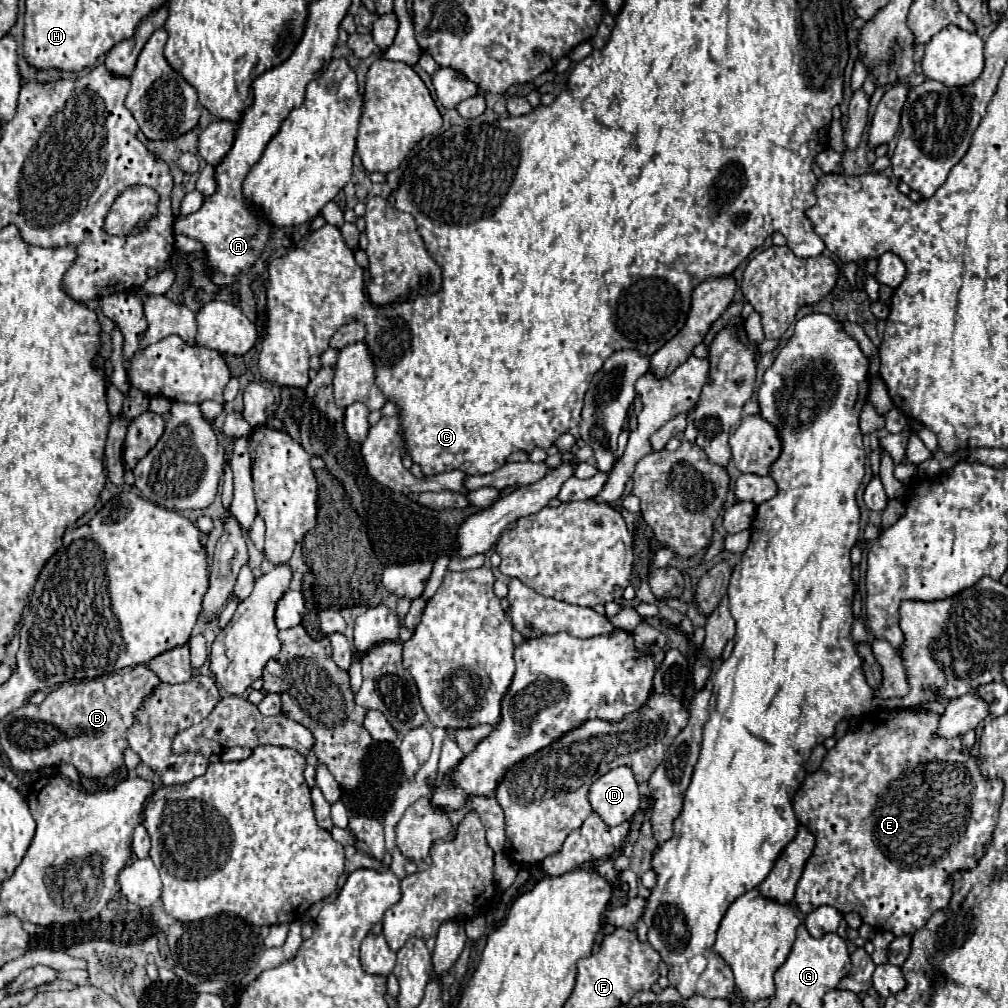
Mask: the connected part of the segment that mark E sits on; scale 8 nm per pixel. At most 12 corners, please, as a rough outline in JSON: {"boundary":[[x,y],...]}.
{"boundary":[[873,714],[797,790],[801,914],[913,936],[1003,782],[939,714]]}

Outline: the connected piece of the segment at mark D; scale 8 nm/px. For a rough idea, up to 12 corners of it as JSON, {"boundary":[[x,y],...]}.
{"boundary":[[619,766],[591,786],[589,802],[609,826],[631,820],[641,794]]}

